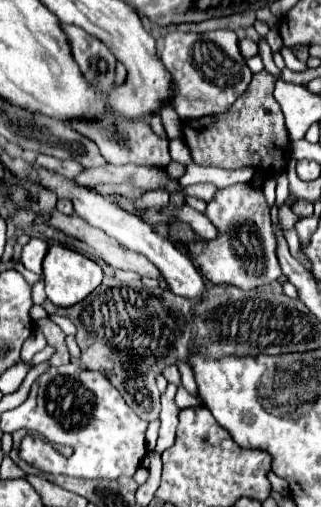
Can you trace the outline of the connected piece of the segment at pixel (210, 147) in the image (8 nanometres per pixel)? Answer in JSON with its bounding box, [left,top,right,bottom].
[184,71,292,175]

